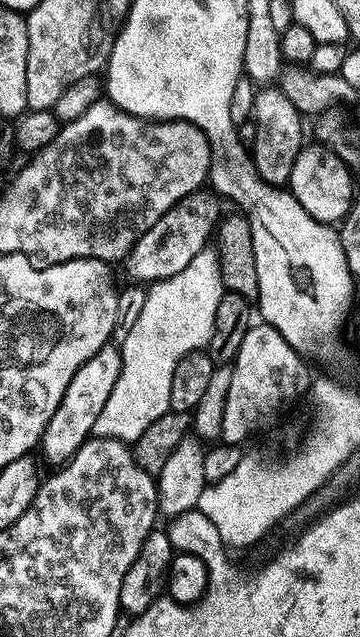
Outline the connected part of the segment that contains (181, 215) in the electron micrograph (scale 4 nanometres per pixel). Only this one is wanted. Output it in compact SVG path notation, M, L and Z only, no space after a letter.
M197 191L186 195L177 205L170 207L154 227L150 227L138 239L138 243L130 250L126 258L128 273L136 283L151 283L170 279L170 275L178 275L190 264L190 259L198 255L198 251L209 248L214 235L214 228L221 220L220 205L222 201L211 191Z

